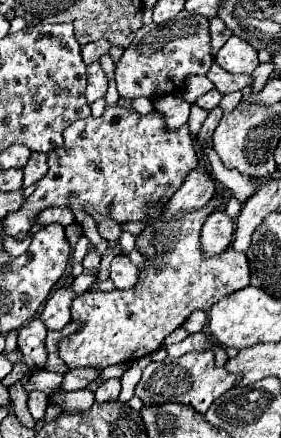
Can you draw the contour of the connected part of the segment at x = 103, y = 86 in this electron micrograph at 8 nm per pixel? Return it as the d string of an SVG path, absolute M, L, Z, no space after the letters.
M95 61L93 65L87 67L87 101L93 103L107 93L107 77L101 69L101 63Z

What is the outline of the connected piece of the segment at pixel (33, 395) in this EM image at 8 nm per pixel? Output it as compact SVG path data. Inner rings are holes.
M31 391L29 393L29 411L33 415L33 419L41 419L45 415L45 409L47 409L47 395L41 393L41 391Z

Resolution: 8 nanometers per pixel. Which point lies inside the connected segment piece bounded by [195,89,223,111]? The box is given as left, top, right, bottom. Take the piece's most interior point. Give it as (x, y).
(210, 100)

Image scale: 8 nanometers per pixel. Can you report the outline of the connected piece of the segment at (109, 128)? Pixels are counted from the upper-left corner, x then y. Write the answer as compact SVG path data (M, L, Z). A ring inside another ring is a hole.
M107 105L101 121L91 115L73 121L63 131L63 145L49 151L47 157L49 171L37 181L33 195L25 199L25 205L17 213L3 219L5 233L15 239L25 239L41 209L53 205L67 207L71 193L77 195L81 207L89 203L97 213L117 223L157 217L159 209L155 205L165 205L181 187L187 173L197 167L197 149L187 125L171 131L165 127L159 111L139 115L135 109L119 105Z

